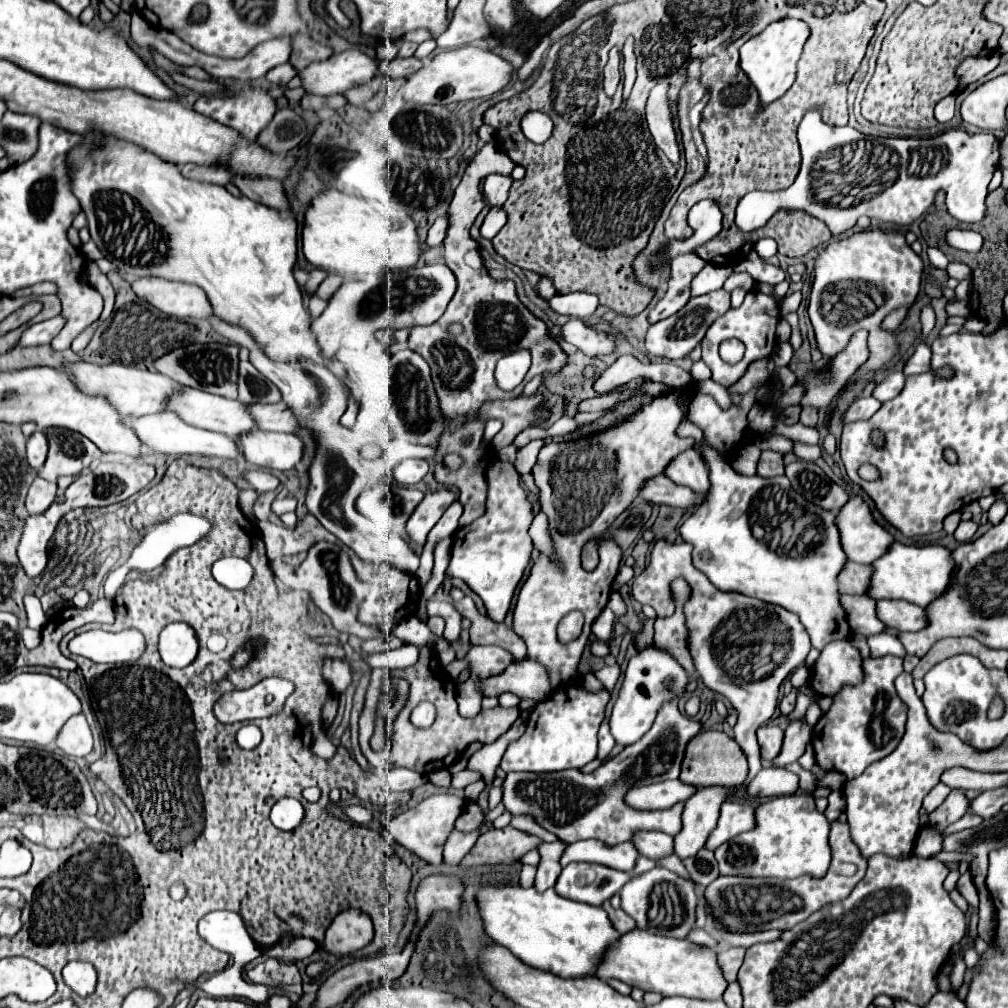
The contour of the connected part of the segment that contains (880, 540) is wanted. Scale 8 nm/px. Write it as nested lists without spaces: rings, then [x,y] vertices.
[[[852,496],[840,510],[838,528],[848,560],[858,564],[872,564],[894,544],[894,536],[872,518],[860,496]]]

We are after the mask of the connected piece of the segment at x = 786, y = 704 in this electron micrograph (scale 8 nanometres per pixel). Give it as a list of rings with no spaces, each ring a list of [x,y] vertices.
[[[792,688],[792,692],[786,694],[786,696],[780,700],[780,712],[782,712],[784,716],[786,716],[788,712],[792,712],[792,708],[794,708],[794,704],[796,704],[796,696],[798,696],[798,692],[800,692],[800,690]]]

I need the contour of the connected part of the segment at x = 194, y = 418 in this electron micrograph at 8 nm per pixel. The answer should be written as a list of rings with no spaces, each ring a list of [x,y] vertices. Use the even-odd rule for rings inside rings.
[[[184,388],[184,392],[170,398],[168,410],[176,412],[184,422],[188,422],[192,426],[206,428],[206,430],[216,430],[216,432],[222,432],[222,434],[228,434],[228,436],[242,436],[242,434],[248,434],[252,430],[258,430],[256,420],[252,420],[250,412],[246,410],[246,406],[242,402],[228,400],[224,396],[208,394],[208,392],[194,390],[194,388]]]

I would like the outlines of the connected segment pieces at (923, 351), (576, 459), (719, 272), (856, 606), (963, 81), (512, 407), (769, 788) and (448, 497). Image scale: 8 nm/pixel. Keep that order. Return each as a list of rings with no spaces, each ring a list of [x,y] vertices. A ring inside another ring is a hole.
[[[924,342],[916,348],[916,352],[912,354],[912,358],[906,362],[904,366],[904,376],[914,376],[914,374],[922,374],[930,370],[930,348]]]
[[[692,384],[674,388],[606,430],[564,444],[544,444],[538,454],[532,476],[540,494],[540,506],[550,522],[550,534],[554,538],[560,566],[548,562],[544,556],[538,558],[532,566],[530,578],[520,590],[512,628],[524,638],[528,658],[546,668],[552,690],[560,688],[560,684],[570,684],[576,678],[580,656],[590,638],[590,626],[604,610],[610,586],[618,574],[623,552],[608,534],[610,522],[632,504],[640,494],[640,488],[644,488],[652,476],[664,474],[676,454],[694,446],[692,438],[680,438],[676,434],[676,428],[684,418],[678,400],[690,392]],[[590,538],[598,538],[606,544],[600,546],[598,568],[584,572],[580,566],[580,552]],[[572,610],[580,610],[584,614],[584,634],[570,644],[560,644],[556,640],[556,626]]]
[[[706,264],[702,272],[698,272],[696,278],[692,280],[692,296],[702,296],[712,290],[720,290],[730,274],[732,274],[730,266]]]
[[[842,594],[842,606],[846,608],[848,623],[853,632],[862,636],[874,636],[886,630],[884,622],[876,616],[876,600],[872,600],[870,596]]]
[[[992,54],[992,56],[986,56],[986,58],[966,58],[962,64],[960,64],[960,86],[956,92],[962,92],[966,84],[972,84],[980,78],[984,78],[988,72],[992,72],[1000,62],[1000,56],[998,54]]]
[[[528,396],[528,398],[514,398],[514,400],[492,400],[488,404],[482,404],[480,412],[476,414],[478,420],[502,420],[503,427],[495,436],[495,449],[504,448],[512,444],[518,432],[522,432],[526,426],[530,426],[538,416],[546,416],[540,412],[540,396]]]
[[[766,768],[760,770],[758,776],[746,786],[746,796],[750,798],[770,798],[794,794],[798,790],[798,776],[790,770]]]
[[[438,488],[436,492],[428,492],[424,500],[416,506],[416,512],[408,518],[406,532],[416,544],[424,544],[430,528],[440,520],[444,510],[456,500],[456,492],[452,488]]]

